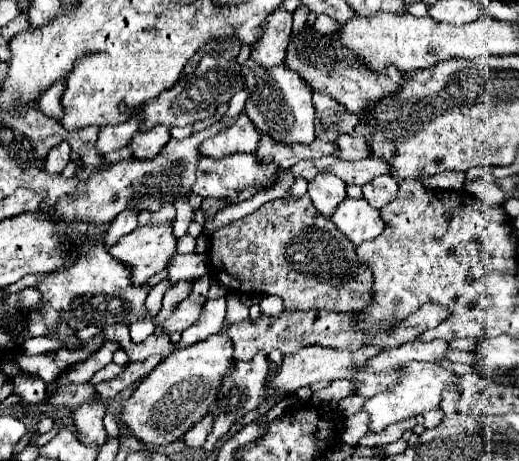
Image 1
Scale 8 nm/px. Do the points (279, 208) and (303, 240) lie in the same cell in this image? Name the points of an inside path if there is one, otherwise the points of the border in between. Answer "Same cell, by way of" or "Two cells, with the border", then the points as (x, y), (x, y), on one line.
Same cell, by way of (298, 210)

